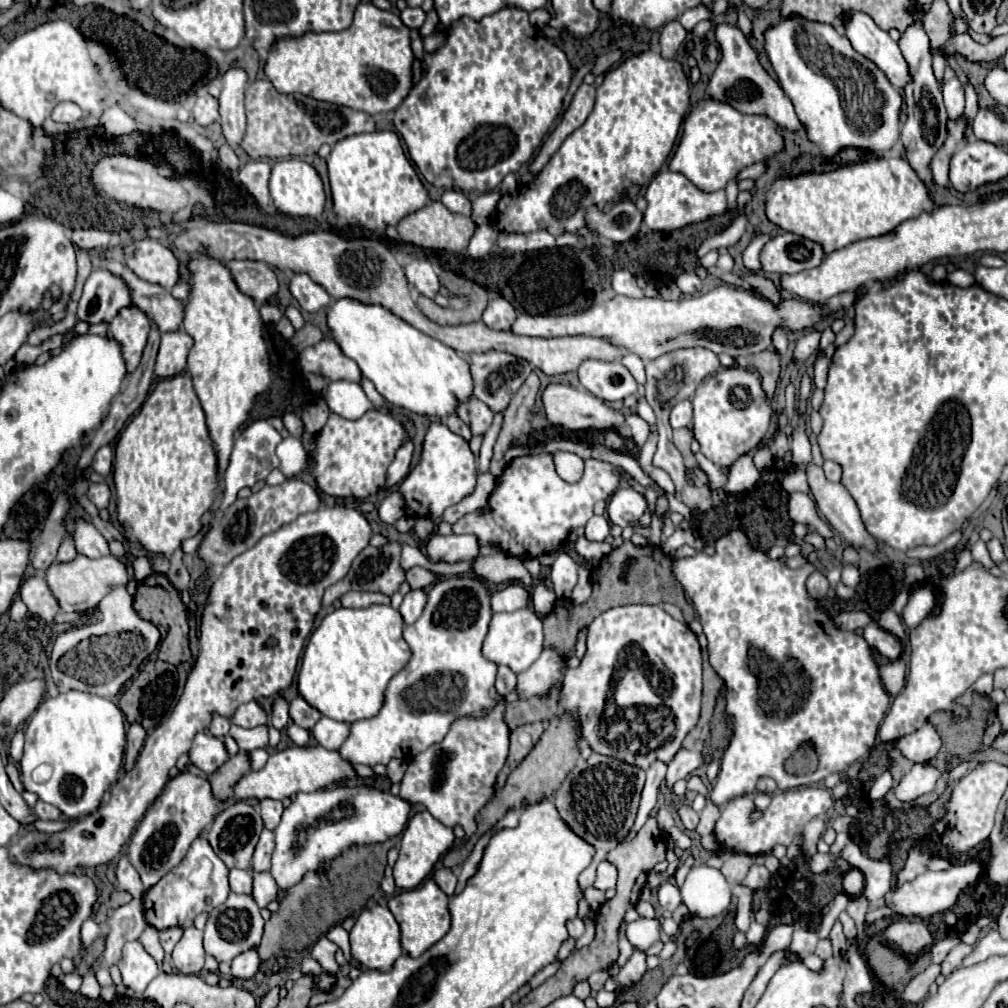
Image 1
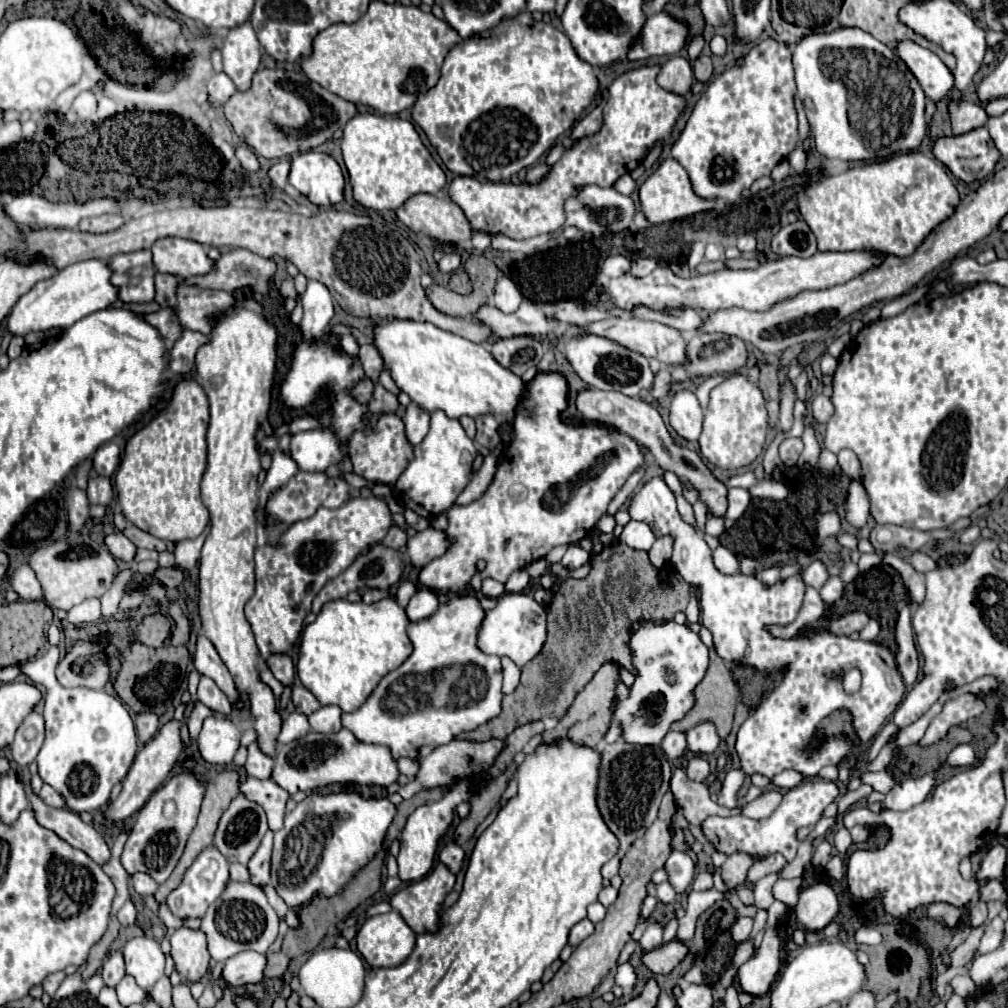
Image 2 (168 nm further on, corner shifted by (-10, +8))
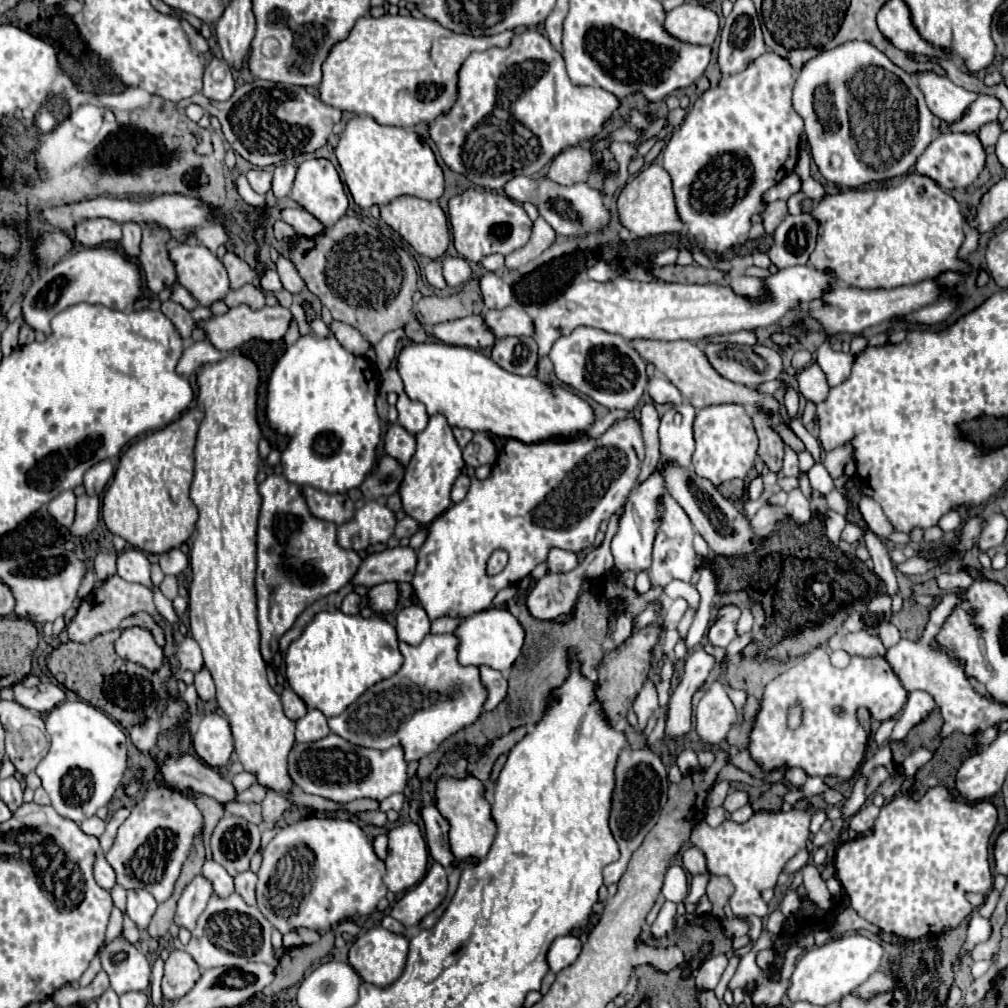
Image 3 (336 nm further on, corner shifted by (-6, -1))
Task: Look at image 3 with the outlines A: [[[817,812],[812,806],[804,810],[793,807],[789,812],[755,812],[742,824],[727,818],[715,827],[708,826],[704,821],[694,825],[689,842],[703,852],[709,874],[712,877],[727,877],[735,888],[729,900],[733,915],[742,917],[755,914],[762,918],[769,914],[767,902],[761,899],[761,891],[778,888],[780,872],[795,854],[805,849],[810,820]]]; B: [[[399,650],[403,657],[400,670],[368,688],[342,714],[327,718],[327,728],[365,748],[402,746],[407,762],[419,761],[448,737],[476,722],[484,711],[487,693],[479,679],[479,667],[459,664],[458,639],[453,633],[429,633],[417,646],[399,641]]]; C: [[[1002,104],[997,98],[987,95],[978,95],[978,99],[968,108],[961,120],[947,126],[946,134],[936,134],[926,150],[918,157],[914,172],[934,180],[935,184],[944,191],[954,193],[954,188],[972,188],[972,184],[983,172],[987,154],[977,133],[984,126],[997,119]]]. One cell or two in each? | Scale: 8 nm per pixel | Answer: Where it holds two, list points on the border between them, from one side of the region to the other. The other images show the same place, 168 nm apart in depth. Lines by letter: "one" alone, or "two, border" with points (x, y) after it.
A: one
B: one
C: two, border (946, 129), (959, 133), (976, 133)

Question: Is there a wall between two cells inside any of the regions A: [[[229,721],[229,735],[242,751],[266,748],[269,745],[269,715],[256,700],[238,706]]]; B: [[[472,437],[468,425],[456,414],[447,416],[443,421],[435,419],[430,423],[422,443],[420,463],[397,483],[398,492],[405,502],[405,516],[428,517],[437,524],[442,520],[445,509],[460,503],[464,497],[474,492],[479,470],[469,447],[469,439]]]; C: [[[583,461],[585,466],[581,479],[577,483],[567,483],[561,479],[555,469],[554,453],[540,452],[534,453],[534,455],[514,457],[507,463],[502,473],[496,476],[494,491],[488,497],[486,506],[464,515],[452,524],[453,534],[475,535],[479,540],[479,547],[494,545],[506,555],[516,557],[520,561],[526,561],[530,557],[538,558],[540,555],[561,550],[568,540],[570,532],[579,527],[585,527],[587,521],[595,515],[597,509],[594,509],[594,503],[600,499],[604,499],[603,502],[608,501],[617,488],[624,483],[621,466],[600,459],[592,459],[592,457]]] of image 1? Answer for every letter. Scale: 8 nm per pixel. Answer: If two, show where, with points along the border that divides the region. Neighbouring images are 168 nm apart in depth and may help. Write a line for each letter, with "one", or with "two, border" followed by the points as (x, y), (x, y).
A: two, border (231, 724), (234, 723), (244, 727), (263, 723), (268, 724)
B: two, border (443, 420), (452, 431), (460, 434), (468, 441)
C: one

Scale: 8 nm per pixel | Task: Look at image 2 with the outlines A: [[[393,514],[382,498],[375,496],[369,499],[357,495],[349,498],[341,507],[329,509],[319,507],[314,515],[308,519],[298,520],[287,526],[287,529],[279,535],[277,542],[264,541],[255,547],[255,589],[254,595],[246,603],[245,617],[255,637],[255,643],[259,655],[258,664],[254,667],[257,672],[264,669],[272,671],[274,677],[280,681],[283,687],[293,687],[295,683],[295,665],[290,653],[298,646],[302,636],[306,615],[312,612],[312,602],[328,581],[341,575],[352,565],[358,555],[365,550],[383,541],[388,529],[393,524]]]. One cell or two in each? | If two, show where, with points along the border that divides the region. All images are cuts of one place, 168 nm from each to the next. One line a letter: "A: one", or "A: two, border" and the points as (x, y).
A: two, border (289, 656), (287, 654), (275, 653), (268, 660), (269, 667)

